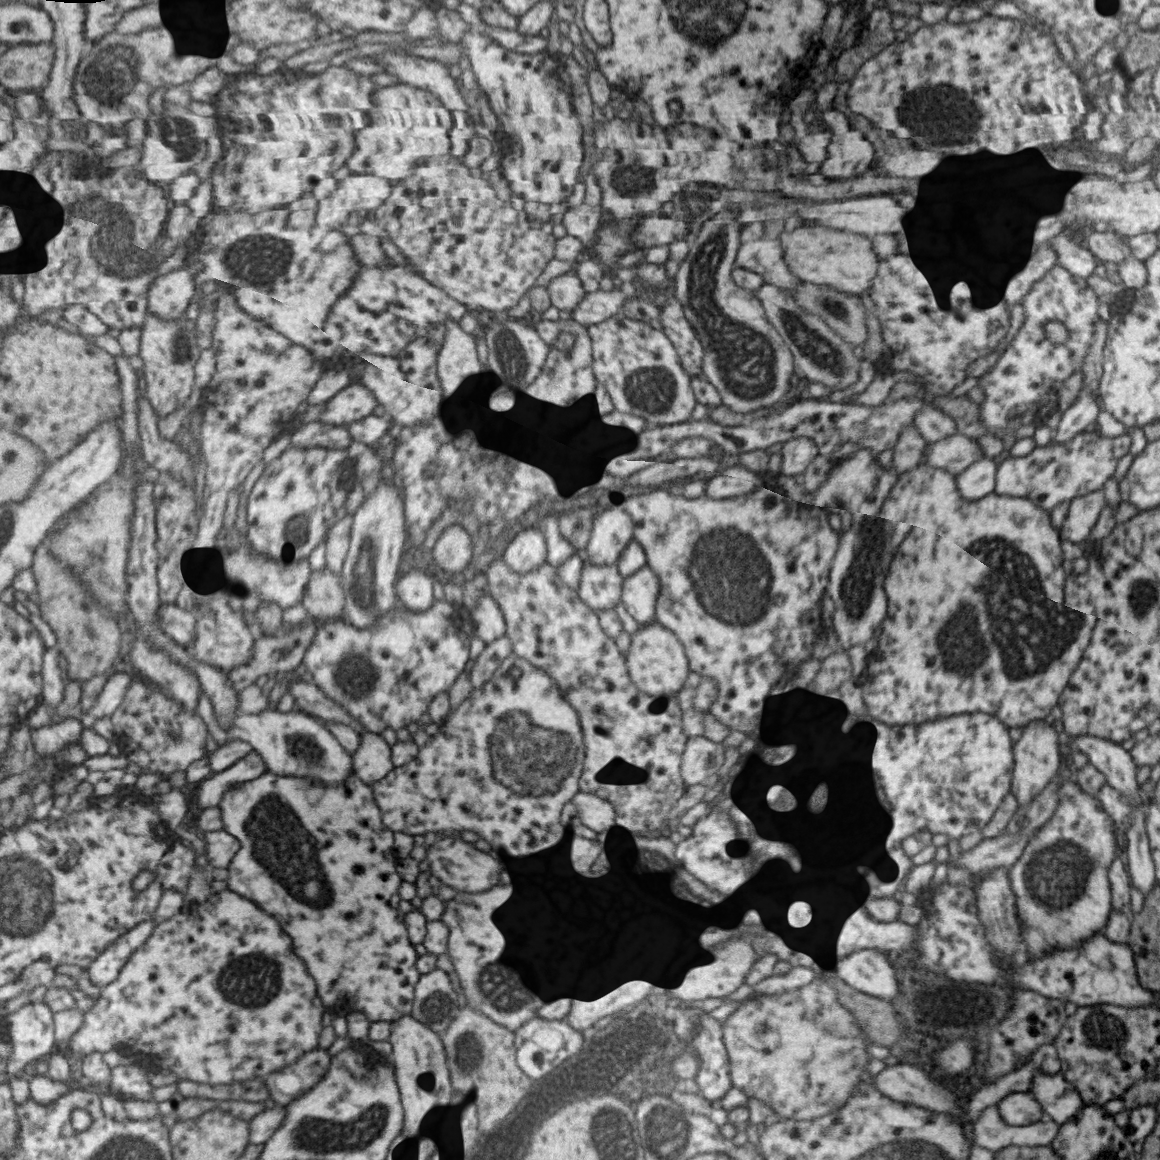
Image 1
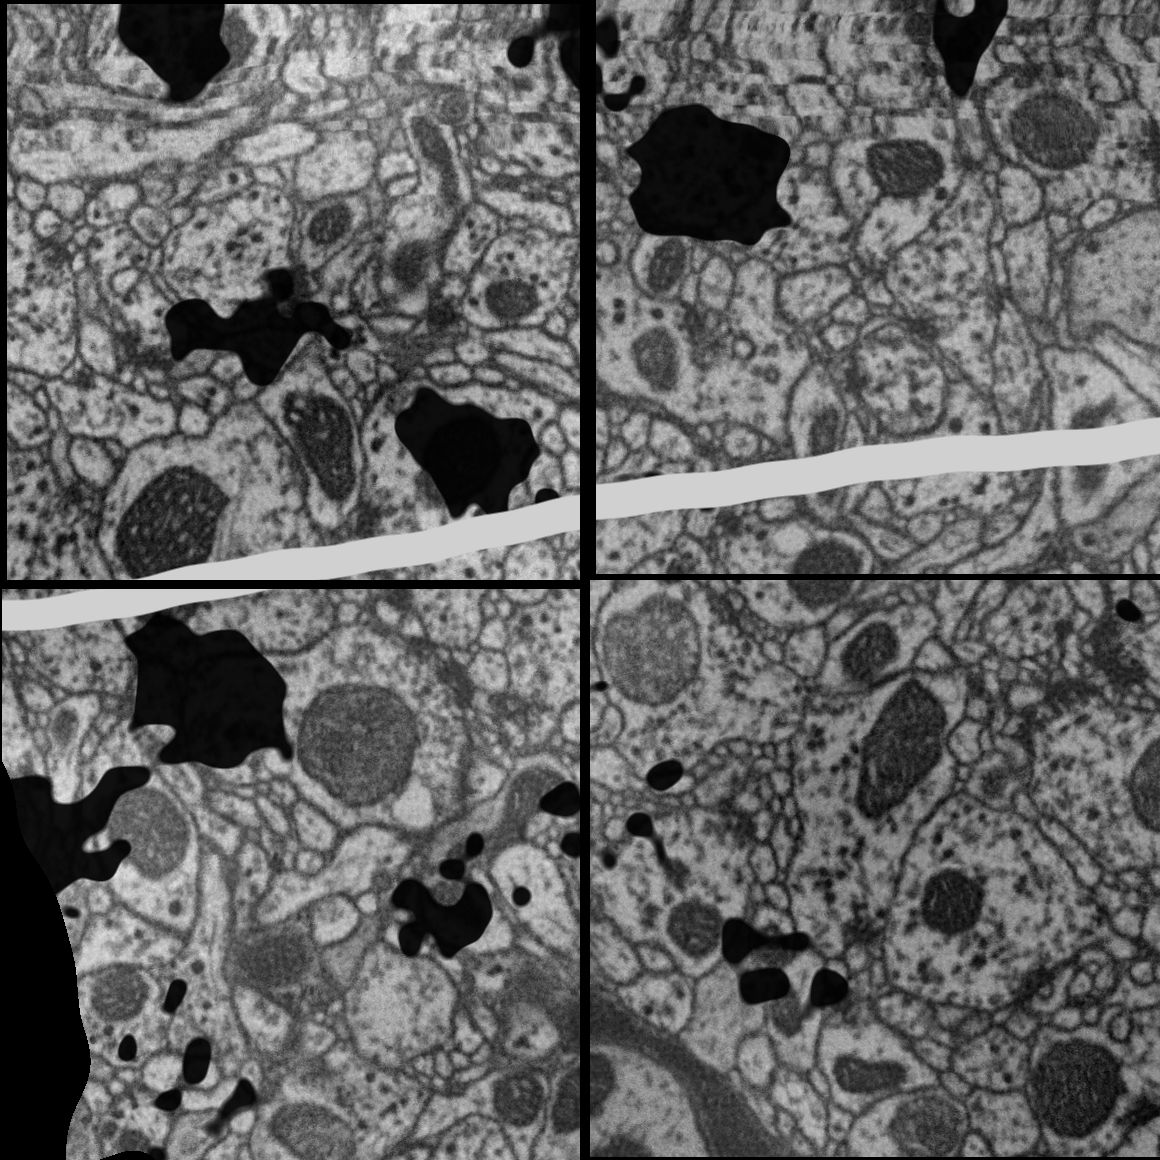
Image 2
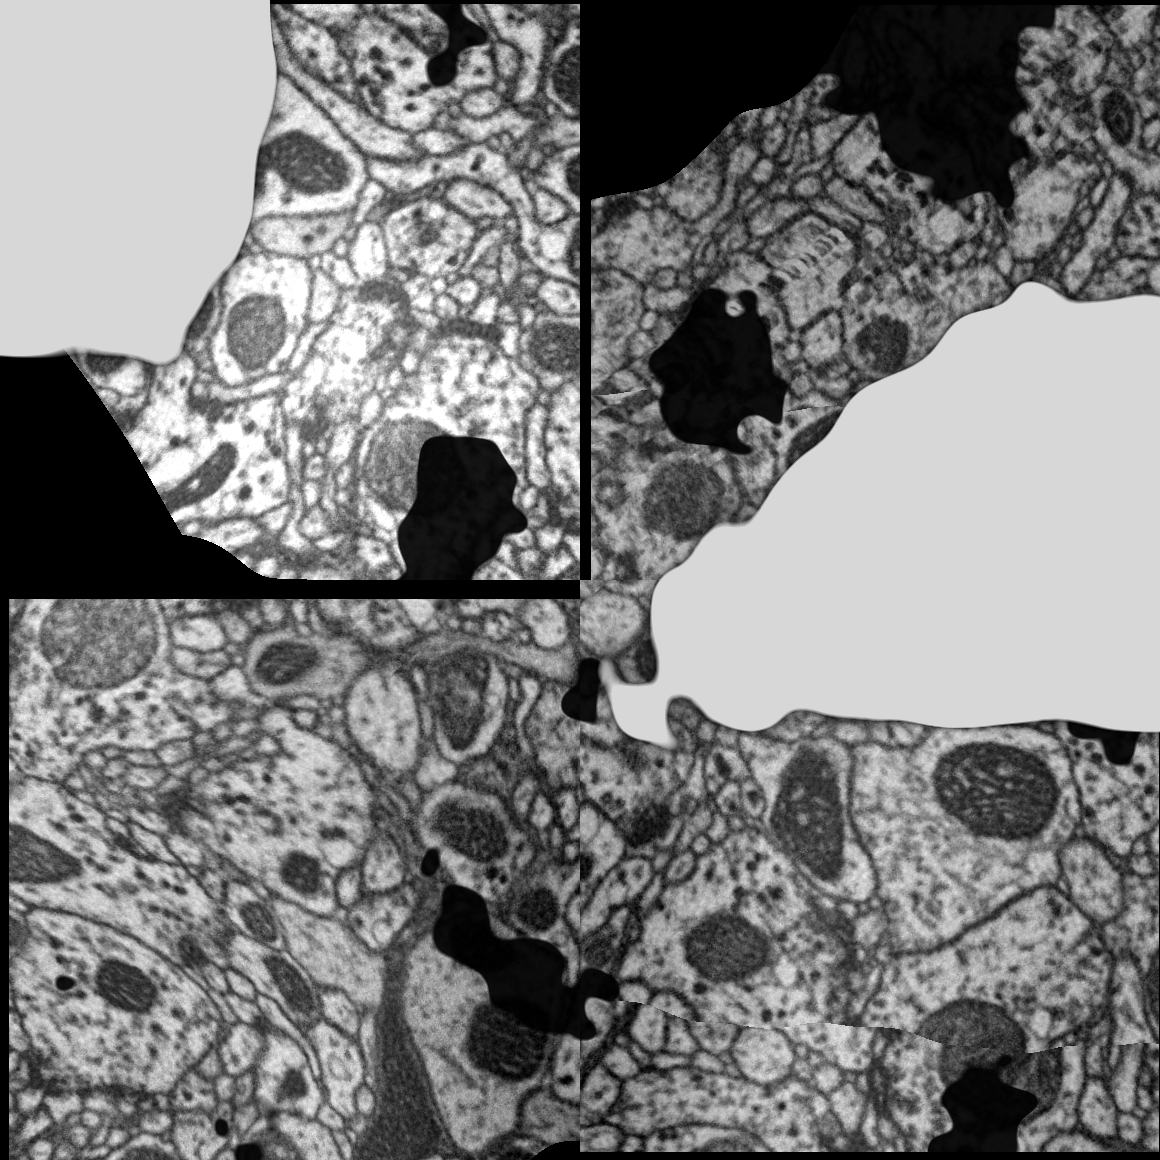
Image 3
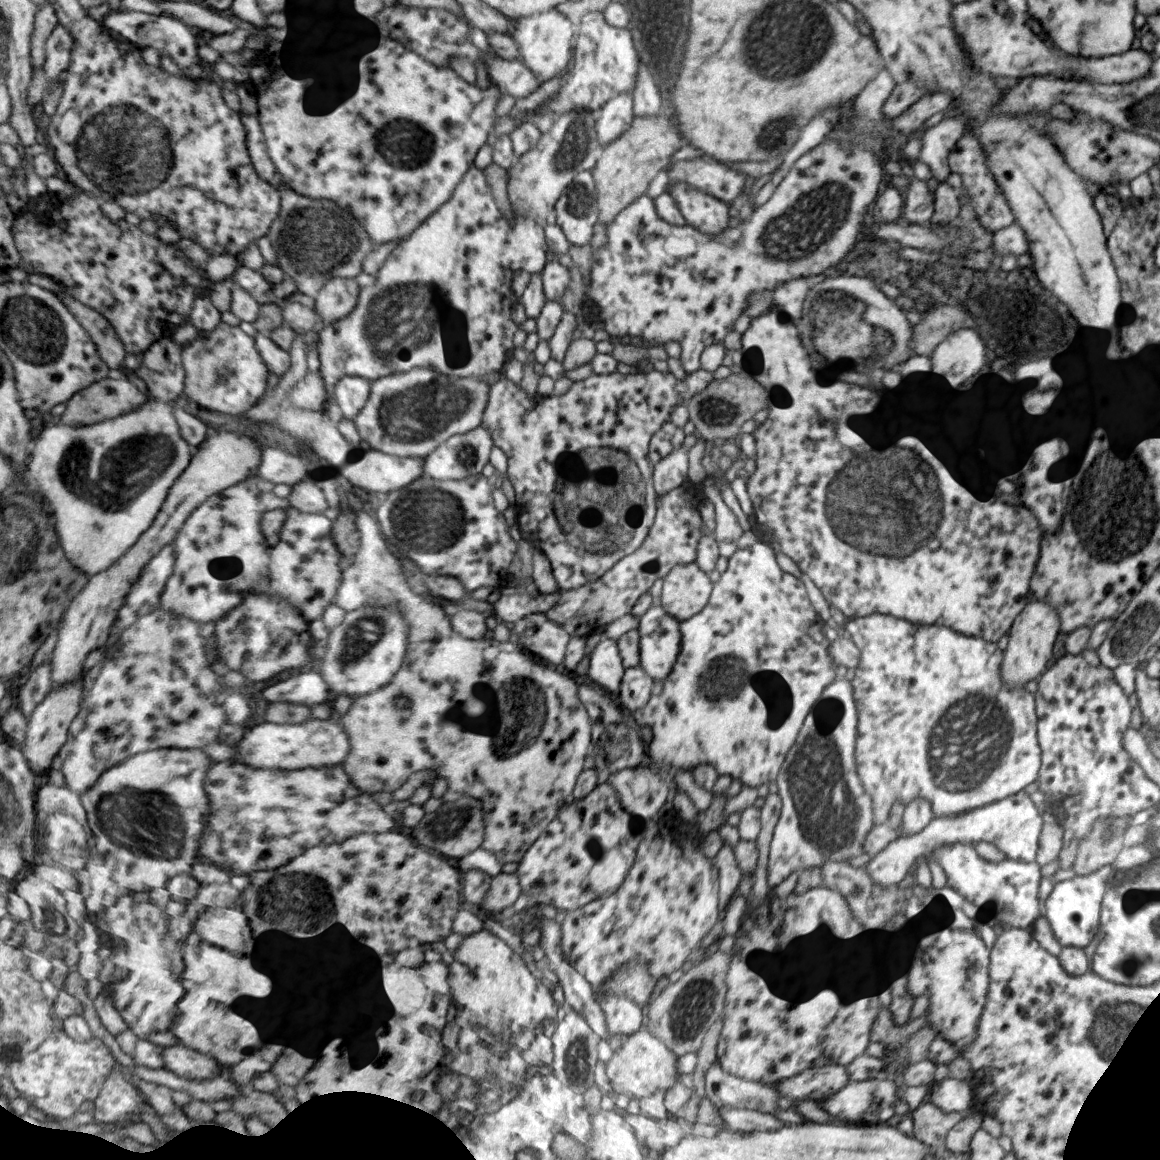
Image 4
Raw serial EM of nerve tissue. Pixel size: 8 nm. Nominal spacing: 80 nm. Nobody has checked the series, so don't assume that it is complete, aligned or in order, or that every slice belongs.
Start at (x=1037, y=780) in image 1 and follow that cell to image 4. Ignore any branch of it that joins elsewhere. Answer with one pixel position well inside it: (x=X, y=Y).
(x=1031, y=637)

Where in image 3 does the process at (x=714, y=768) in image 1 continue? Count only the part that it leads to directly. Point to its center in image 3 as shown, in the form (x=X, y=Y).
(x=848, y=1102)

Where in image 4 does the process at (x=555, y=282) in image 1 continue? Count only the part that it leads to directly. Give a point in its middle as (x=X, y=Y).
(x=502, y=890)

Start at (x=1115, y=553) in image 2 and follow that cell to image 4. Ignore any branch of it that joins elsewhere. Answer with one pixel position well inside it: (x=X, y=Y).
(x=111, y=398)

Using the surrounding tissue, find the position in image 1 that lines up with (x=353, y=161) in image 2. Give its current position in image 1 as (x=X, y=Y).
(x=800, y=247)

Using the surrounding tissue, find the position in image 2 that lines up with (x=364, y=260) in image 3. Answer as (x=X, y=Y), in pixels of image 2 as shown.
(x=1096, y=590)

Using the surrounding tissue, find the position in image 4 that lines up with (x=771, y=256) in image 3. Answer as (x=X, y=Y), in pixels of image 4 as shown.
(x=193, y=1026)

